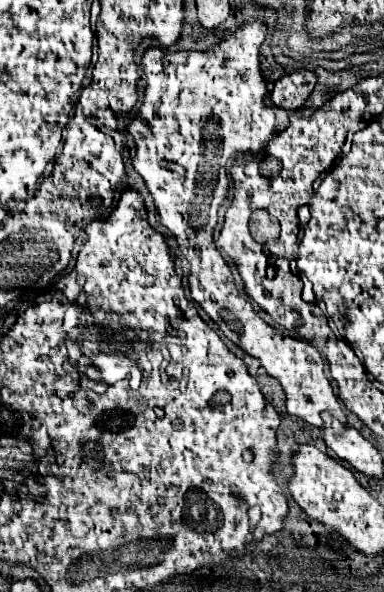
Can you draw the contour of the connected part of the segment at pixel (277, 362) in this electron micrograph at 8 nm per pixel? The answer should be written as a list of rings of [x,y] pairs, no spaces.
[[[256,19],[252,23],[240,23],[232,37],[220,39],[216,47],[208,51],[164,51],[158,47],[148,47],[142,55],[142,71],[146,75],[146,91],[144,101],[134,115],[134,119],[128,119],[126,129],[136,141],[136,157],[132,159],[134,169],[142,175],[146,181],[148,191],[154,197],[156,211],[160,215],[162,225],[174,233],[178,247],[186,253],[186,259],[190,263],[190,291],[192,299],[208,313],[208,317],[220,327],[220,331],[234,341],[238,347],[242,347],[248,355],[260,359],[264,369],[276,377],[288,397],[288,413],[296,415],[314,427],[322,427],[320,413],[330,411],[336,419],[346,423],[342,405],[338,397],[334,395],[334,389],[330,381],[324,375],[324,361],[316,347],[312,347],[306,341],[298,340],[284,335],[270,325],[266,325],[258,313],[252,309],[252,303],[244,299],[244,295],[236,289],[232,273],[220,255],[220,251],[214,247],[212,231],[218,221],[218,207],[222,199],[226,197],[226,161],[234,157],[236,153],[244,151],[262,151],[266,149],[264,143],[274,139],[278,135],[276,131],[276,113],[274,107],[266,103],[266,79],[260,69],[260,45],[266,39],[266,23],[262,19]]]

